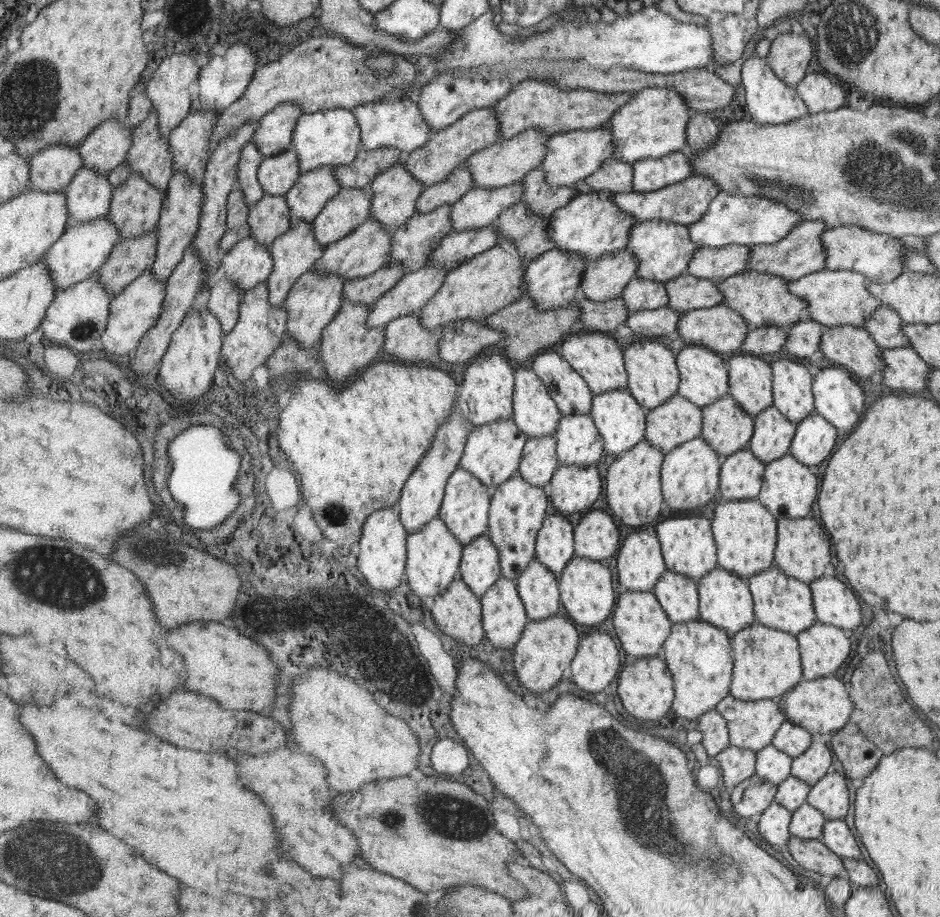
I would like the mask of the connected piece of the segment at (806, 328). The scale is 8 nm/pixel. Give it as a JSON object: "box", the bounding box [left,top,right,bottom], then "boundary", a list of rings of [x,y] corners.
{"box":[783,318,825,358],"boundary":[[[808,318],[798,321],[788,328],[789,335],[783,350],[800,358],[816,354],[825,328],[823,324]]]}

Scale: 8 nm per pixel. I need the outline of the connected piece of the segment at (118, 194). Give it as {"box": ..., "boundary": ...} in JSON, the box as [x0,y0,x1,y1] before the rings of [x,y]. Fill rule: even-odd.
{"box":[108,174,165,242],"boundary":[[[131,174],[114,188],[108,216],[119,228],[120,242],[156,228],[165,196],[140,175]]]}

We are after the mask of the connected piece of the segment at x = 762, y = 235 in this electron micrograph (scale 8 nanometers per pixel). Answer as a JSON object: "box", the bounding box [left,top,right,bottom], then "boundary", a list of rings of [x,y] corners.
{"box":[688,191,801,247],"boundary":[[[719,191],[711,200],[706,214],[694,224],[688,225],[688,234],[698,245],[723,247],[731,244],[763,246],[778,243],[801,222],[799,212],[776,199],[760,195],[740,196],[736,193]]]}

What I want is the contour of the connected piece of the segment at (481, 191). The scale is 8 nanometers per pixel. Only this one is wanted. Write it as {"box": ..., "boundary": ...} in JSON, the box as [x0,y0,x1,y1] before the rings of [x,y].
{"box":[451,181,524,231],"boundary":[[[522,181],[502,188],[473,187],[451,205],[452,231],[482,228],[495,223],[503,211],[522,200],[524,192]]]}

